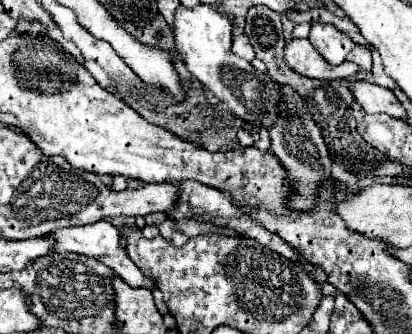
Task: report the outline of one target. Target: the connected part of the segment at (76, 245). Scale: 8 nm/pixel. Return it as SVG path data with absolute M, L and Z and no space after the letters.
M106 220L94 222L94 224L90 224L90 226L58 228L58 232L50 232L50 236L46 236L46 238L52 238L52 240L54 240L52 252L60 252L60 254L64 254L64 252L74 252L74 254L84 254L84 256L96 258L96 260L100 260L102 264L106 264L108 268L112 268L116 276L120 276L126 284L130 284L130 286L134 286L134 288L138 288L138 286L142 286L142 288L152 288L152 286L156 286L152 278L146 278L146 276L134 266L134 262L128 258L126 250L120 248L120 244L118 244L118 228L112 226L112 224L106 222Z

